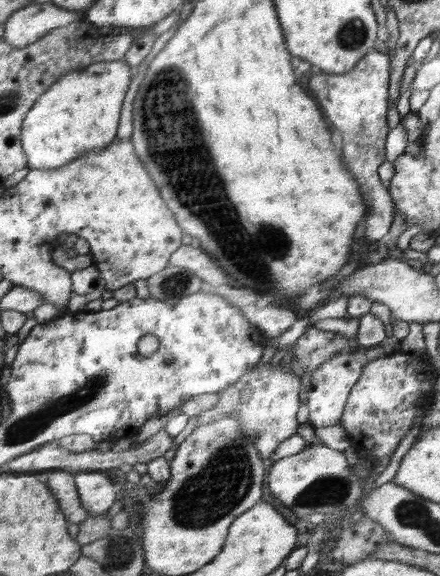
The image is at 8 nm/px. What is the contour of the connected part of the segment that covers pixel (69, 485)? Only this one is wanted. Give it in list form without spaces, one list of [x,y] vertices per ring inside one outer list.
[[[56,471],[51,478],[51,488],[55,496],[59,496],[59,502],[63,504],[63,512],[67,512],[67,518],[71,523],[81,524],[93,516],[83,506],[83,499],[78,487],[77,474],[69,471]]]

